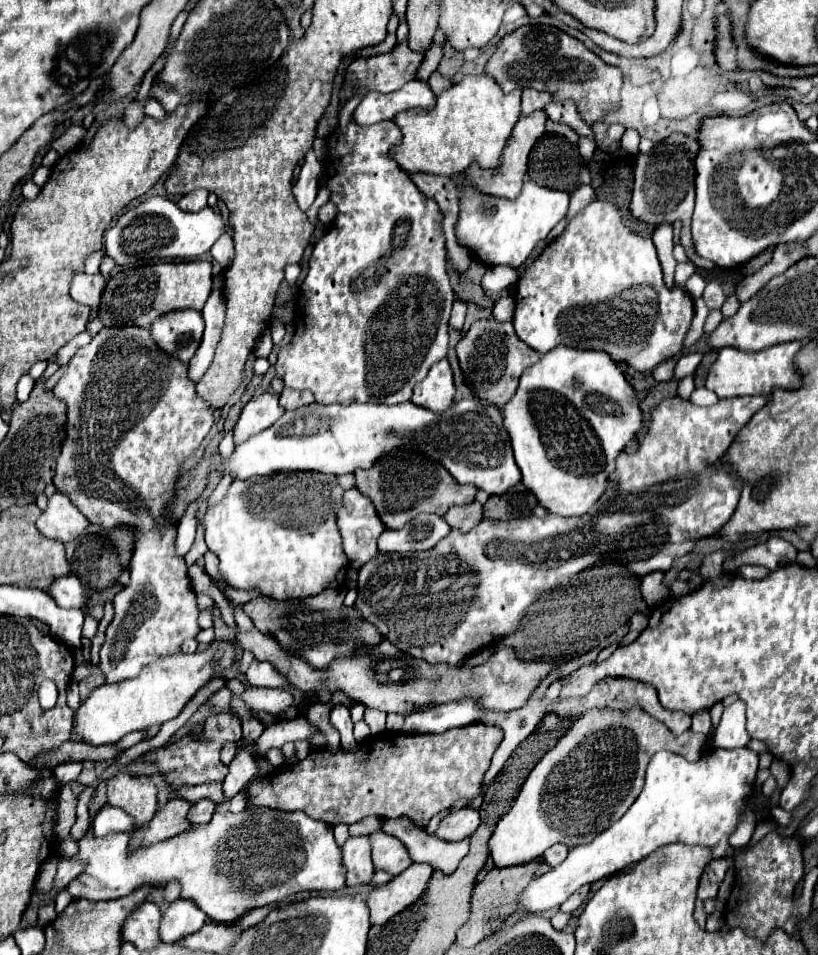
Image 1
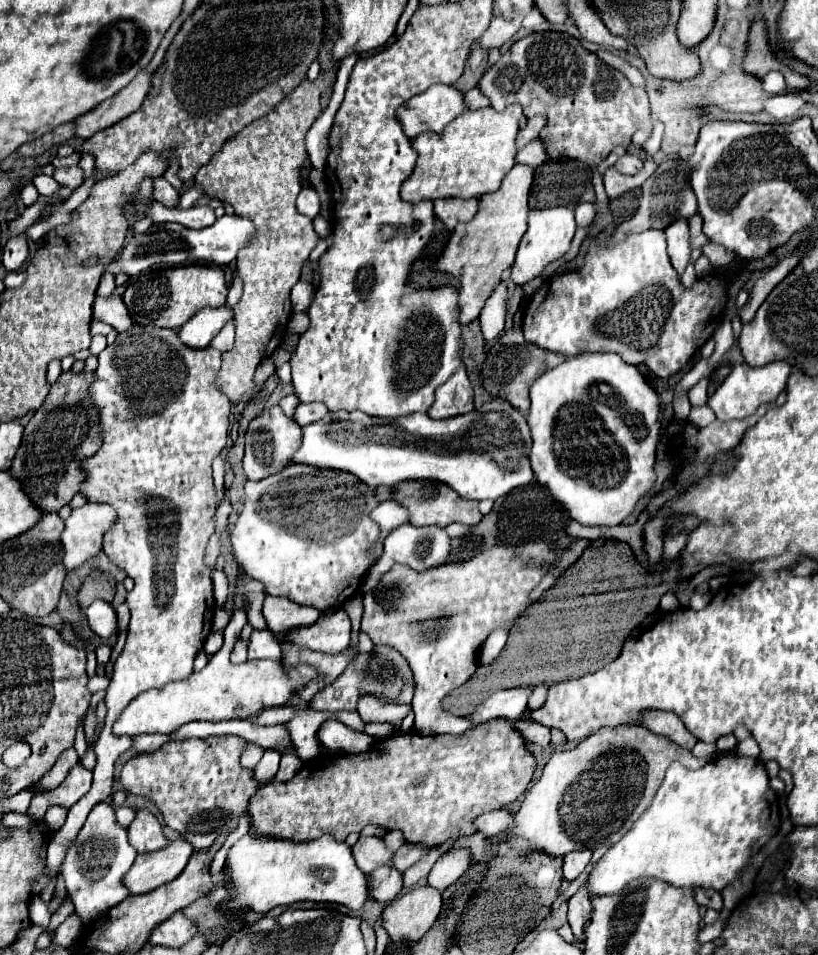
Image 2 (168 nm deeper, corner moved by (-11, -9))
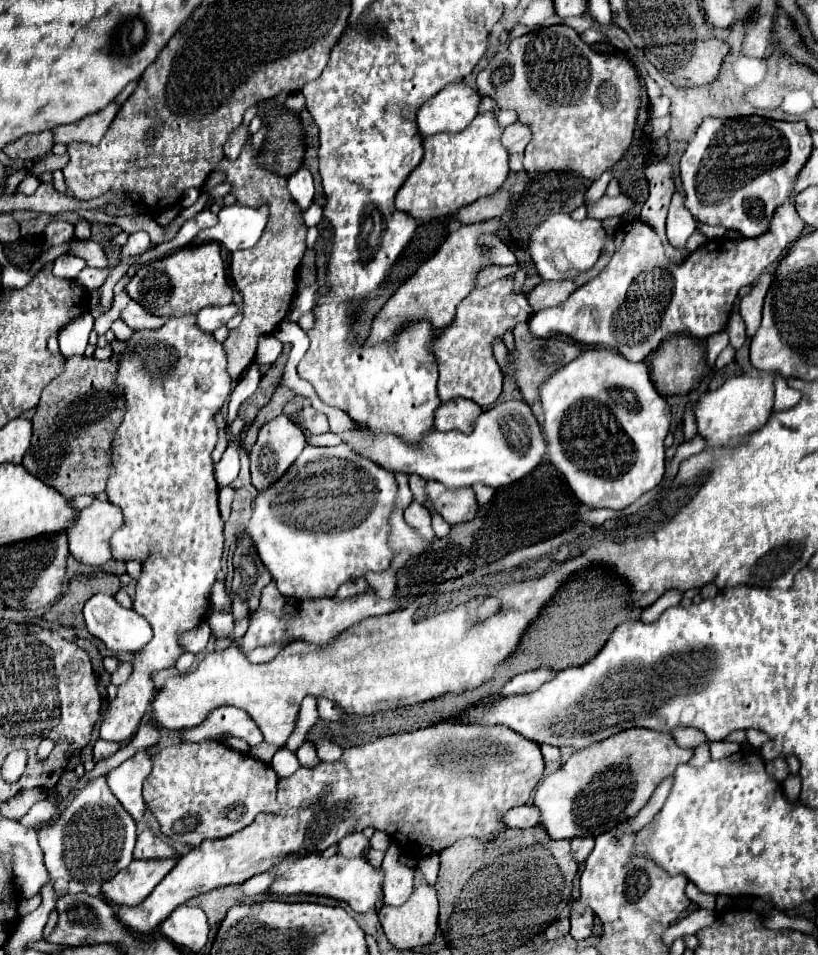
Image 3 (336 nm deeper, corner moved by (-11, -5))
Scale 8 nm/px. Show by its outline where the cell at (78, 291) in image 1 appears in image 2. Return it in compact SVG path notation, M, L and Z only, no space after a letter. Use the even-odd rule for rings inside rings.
M96 297L94 319L112 325L116 331L126 331L134 325L122 297Z

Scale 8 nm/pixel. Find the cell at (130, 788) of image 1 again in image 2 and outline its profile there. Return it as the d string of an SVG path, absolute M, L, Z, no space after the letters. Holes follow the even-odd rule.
M146 809L138 811L136 819L128 827L128 839L138 853L152 853L168 845L168 839L162 833L162 825Z

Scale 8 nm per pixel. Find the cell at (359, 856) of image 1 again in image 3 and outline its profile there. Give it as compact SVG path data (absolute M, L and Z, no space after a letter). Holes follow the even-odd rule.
M392 843L386 851L382 871L382 893L384 893L384 903L386 905L402 905L414 891L412 879L414 879L414 869L400 865L398 863L400 849L396 843Z

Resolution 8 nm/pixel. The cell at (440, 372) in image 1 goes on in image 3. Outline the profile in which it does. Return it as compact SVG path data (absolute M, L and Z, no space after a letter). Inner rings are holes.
M464 397L452 399L442 403L436 413L434 413L434 427L438 431L450 431L450 429L460 429L460 431L472 431L472 421L482 413L482 409Z

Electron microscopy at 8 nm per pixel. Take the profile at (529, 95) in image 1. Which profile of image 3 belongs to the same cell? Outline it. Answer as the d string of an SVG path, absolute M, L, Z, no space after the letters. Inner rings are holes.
M520 121L506 127L504 135L502 135L502 143L508 149L508 153L524 153L530 139L532 139L532 131L528 129L528 125L524 125Z

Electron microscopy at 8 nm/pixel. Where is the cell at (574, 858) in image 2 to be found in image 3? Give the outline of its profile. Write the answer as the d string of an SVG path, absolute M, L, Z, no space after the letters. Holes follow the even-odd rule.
M582 837L582 839L572 839L572 857L574 861L580 865L588 859L588 855L592 853L594 849L594 839L592 837Z

